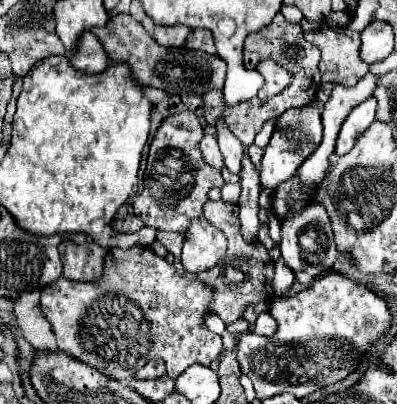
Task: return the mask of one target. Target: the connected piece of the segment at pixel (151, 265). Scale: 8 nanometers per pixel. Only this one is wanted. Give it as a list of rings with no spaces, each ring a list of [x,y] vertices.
[[[136,245],[126,251],[116,247],[110,249],[106,255],[104,273],[94,283],[78,283],[60,277],[52,285],[46,285],[40,289],[40,309],[52,325],[58,349],[68,351],[90,367],[96,367],[102,371],[102,375],[116,381],[128,381],[150,359],[162,359],[168,367],[168,377],[178,379],[186,367],[194,363],[210,365],[224,351],[222,339],[208,331],[208,327],[202,323],[202,315],[212,303],[212,295],[214,291],[202,281],[180,277],[174,271],[174,265],[168,265],[154,251]]]

